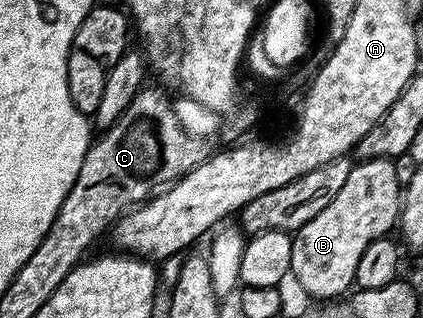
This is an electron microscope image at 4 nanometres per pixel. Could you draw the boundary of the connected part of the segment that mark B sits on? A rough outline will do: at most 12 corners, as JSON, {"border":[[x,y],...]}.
{"border":[[392,159],[354,162],[331,205],[293,235],[292,278],[333,301],[396,228]]}

